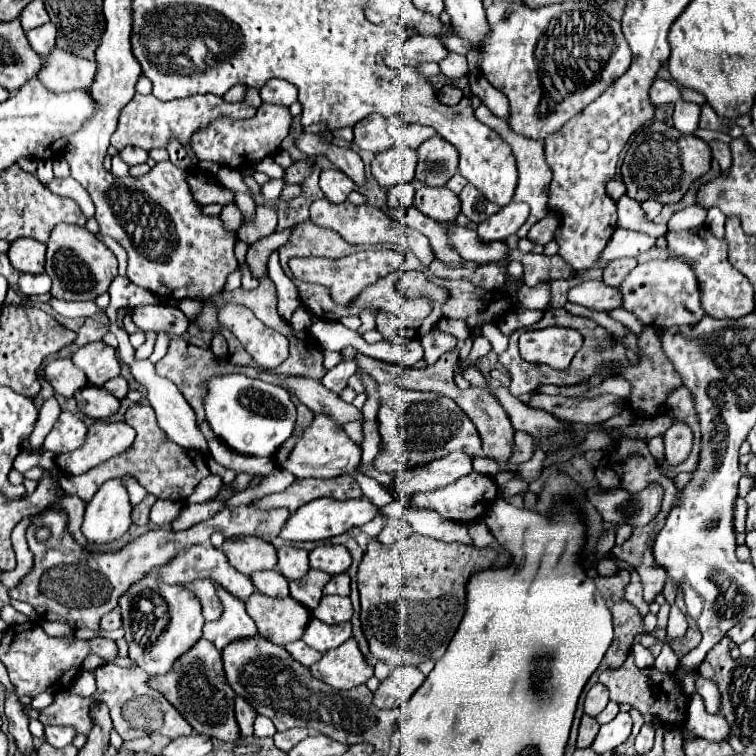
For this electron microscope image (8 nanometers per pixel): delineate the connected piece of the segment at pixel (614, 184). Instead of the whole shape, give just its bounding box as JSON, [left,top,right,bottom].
[606,179,626,201]

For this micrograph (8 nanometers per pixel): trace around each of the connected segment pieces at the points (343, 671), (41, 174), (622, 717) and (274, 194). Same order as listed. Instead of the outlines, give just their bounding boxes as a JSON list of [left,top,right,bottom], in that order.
[[309,637,373,691],[35,159,53,183],[591,713,631,753],[263,179,285,199]]

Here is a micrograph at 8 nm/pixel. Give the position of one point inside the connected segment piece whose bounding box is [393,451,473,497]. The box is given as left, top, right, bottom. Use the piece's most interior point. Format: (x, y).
(458, 464)

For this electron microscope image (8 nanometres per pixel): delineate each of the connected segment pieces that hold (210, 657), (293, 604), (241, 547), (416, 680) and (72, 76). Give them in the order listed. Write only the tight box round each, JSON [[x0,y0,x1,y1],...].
[[149,639,241,743],[247,591,311,645],[221,537,277,575],[373,667,425,709],[39,49,97,93]]

